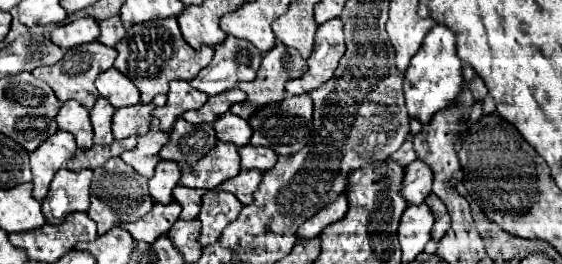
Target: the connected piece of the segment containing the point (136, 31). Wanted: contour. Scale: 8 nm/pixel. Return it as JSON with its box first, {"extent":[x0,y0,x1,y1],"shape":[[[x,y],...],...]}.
{"extent":[114,17,214,103],"shape":[[[176,17],[128,27],[124,39],[116,45],[116,51],[118,57],[114,61],[114,67],[138,87],[142,103],[150,103],[158,93],[166,93],[168,83],[174,79],[184,79],[184,81],[194,79],[212,61],[214,53],[212,47],[202,47],[200,51],[194,51],[190,45],[186,45]]]}

